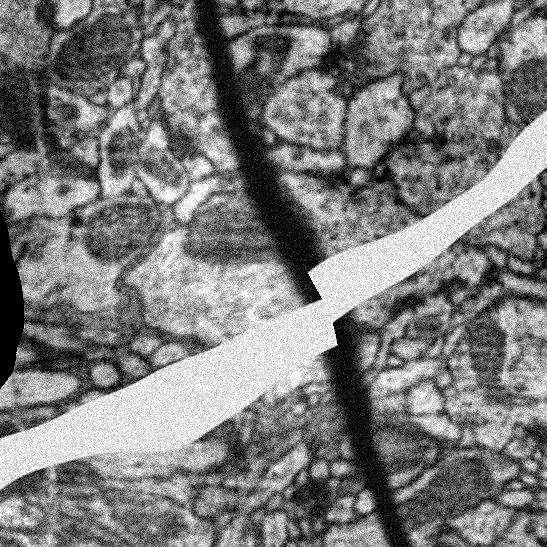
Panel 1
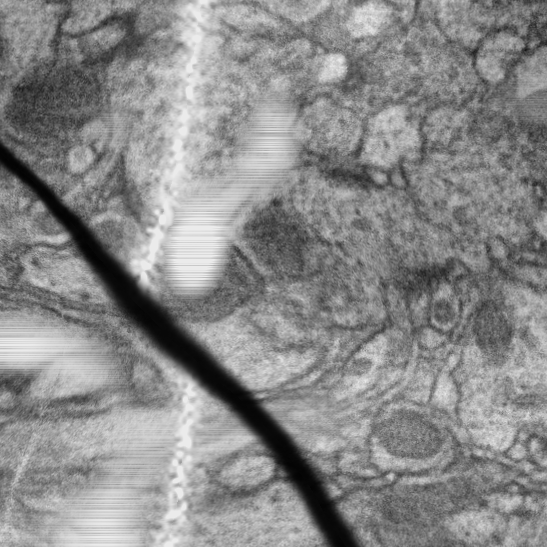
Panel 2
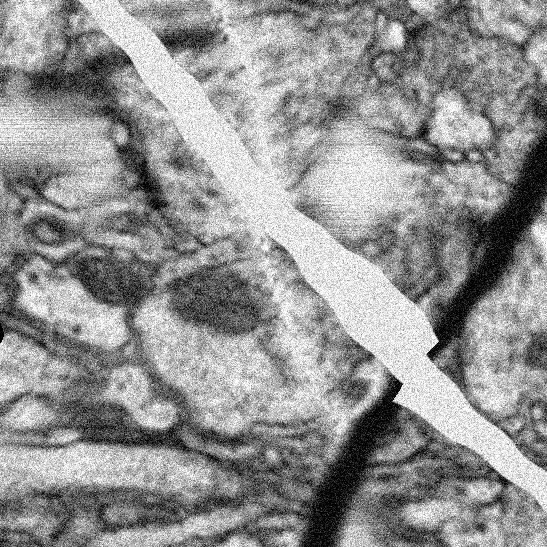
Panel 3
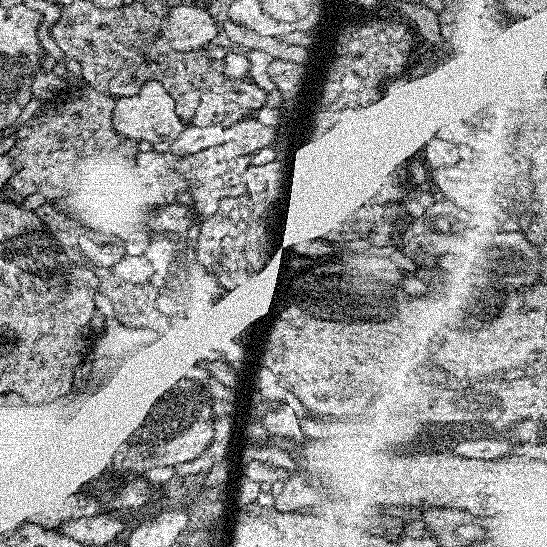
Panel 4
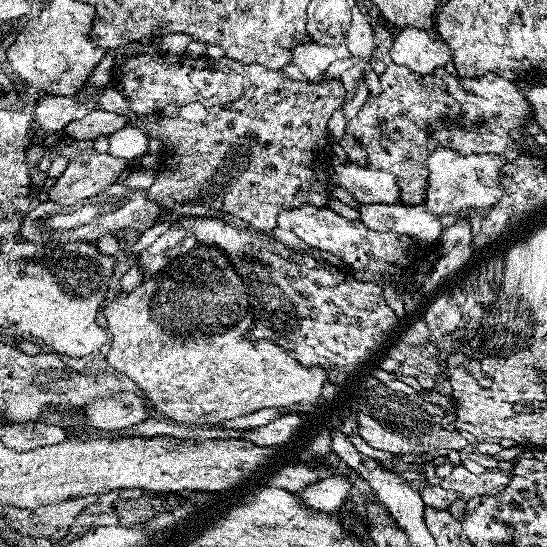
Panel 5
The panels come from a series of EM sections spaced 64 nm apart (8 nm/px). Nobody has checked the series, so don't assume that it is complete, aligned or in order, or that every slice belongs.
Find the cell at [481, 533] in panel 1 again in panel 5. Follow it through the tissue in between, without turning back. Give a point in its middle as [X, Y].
[432, 496]

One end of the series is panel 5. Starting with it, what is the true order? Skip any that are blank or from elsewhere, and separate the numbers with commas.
5, 4, 3, 2, 1

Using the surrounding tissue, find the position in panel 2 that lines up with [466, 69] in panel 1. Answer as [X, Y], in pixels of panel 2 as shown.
[482, 94]

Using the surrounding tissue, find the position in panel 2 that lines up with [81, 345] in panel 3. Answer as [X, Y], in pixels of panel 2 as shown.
[94, 308]

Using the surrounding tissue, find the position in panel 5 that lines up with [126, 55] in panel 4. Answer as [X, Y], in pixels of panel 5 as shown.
[465, 115]

